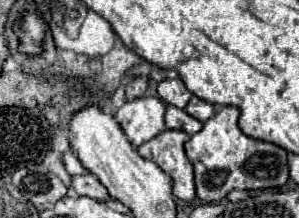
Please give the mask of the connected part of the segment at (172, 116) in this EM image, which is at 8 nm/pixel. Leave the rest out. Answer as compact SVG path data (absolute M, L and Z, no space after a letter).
M167 105L165 123L167 123L167 129L179 129L179 131L185 131L189 135L195 135L203 127L201 121L197 121L187 111L183 111L179 107L173 107L173 105Z

